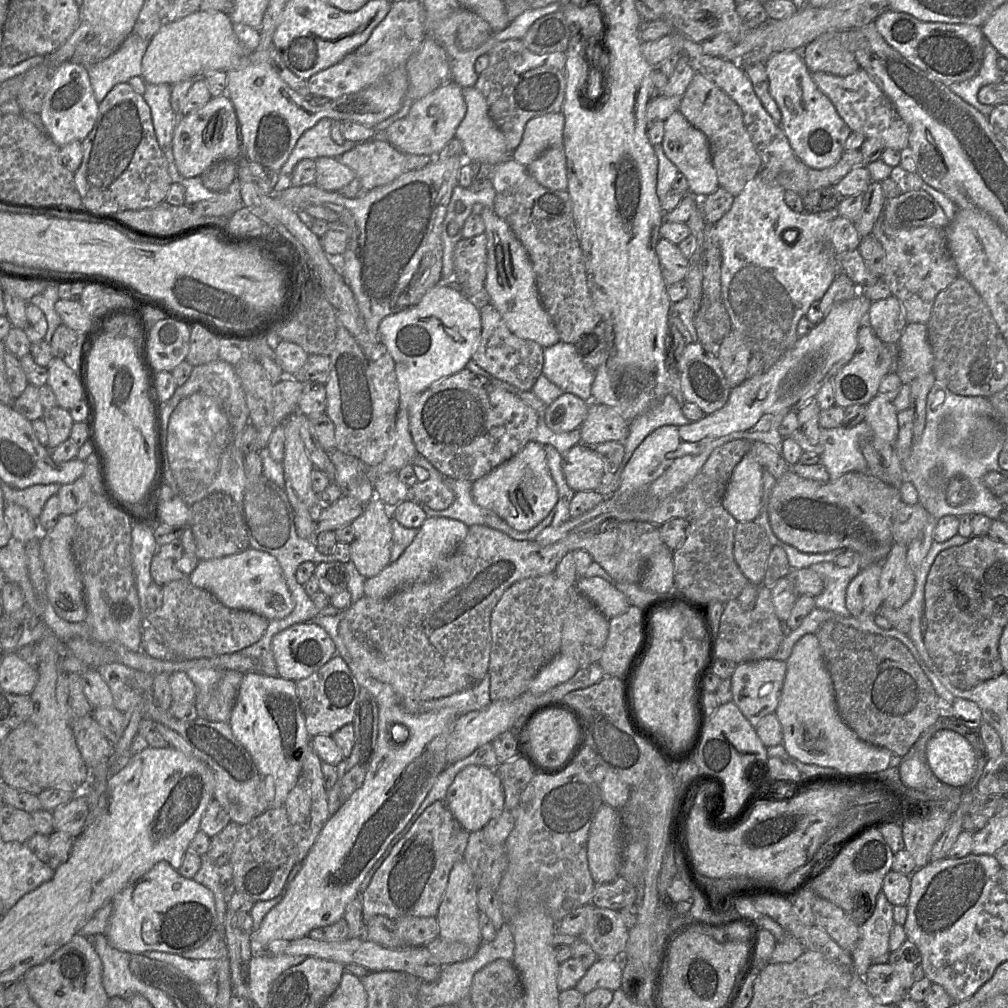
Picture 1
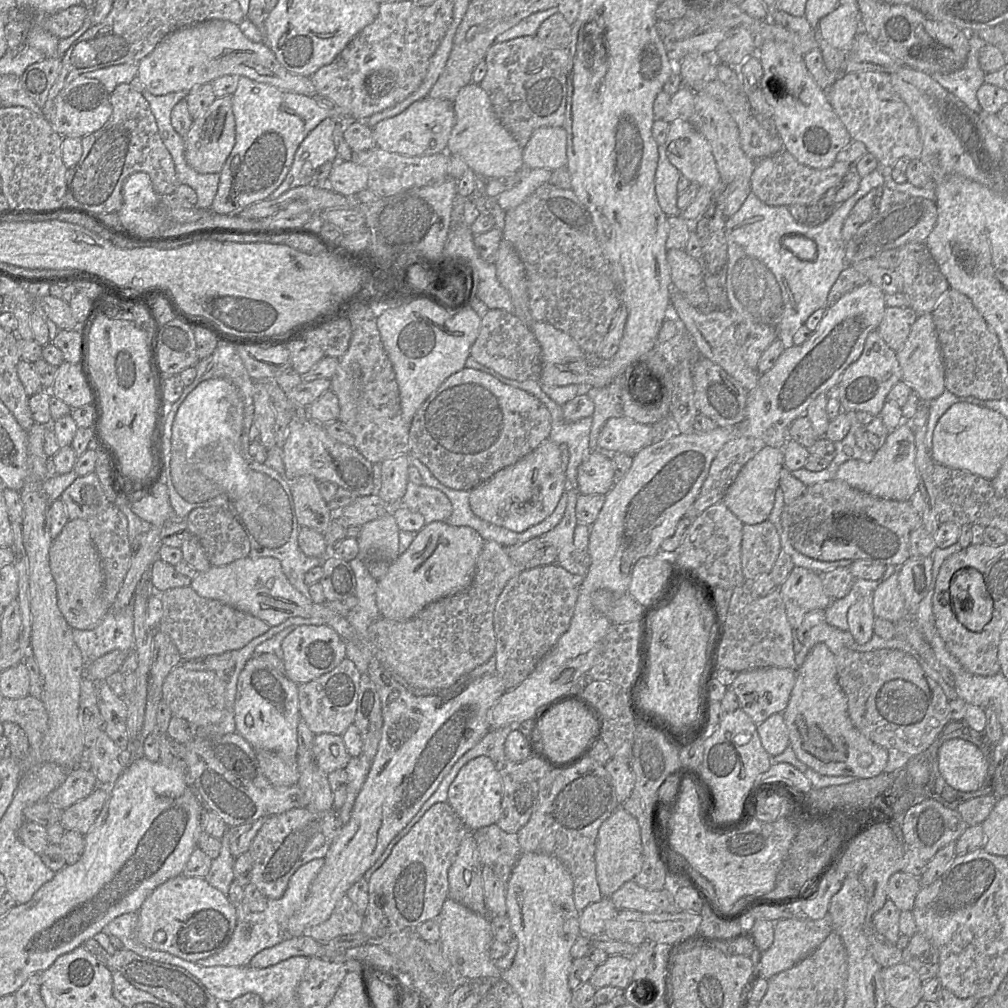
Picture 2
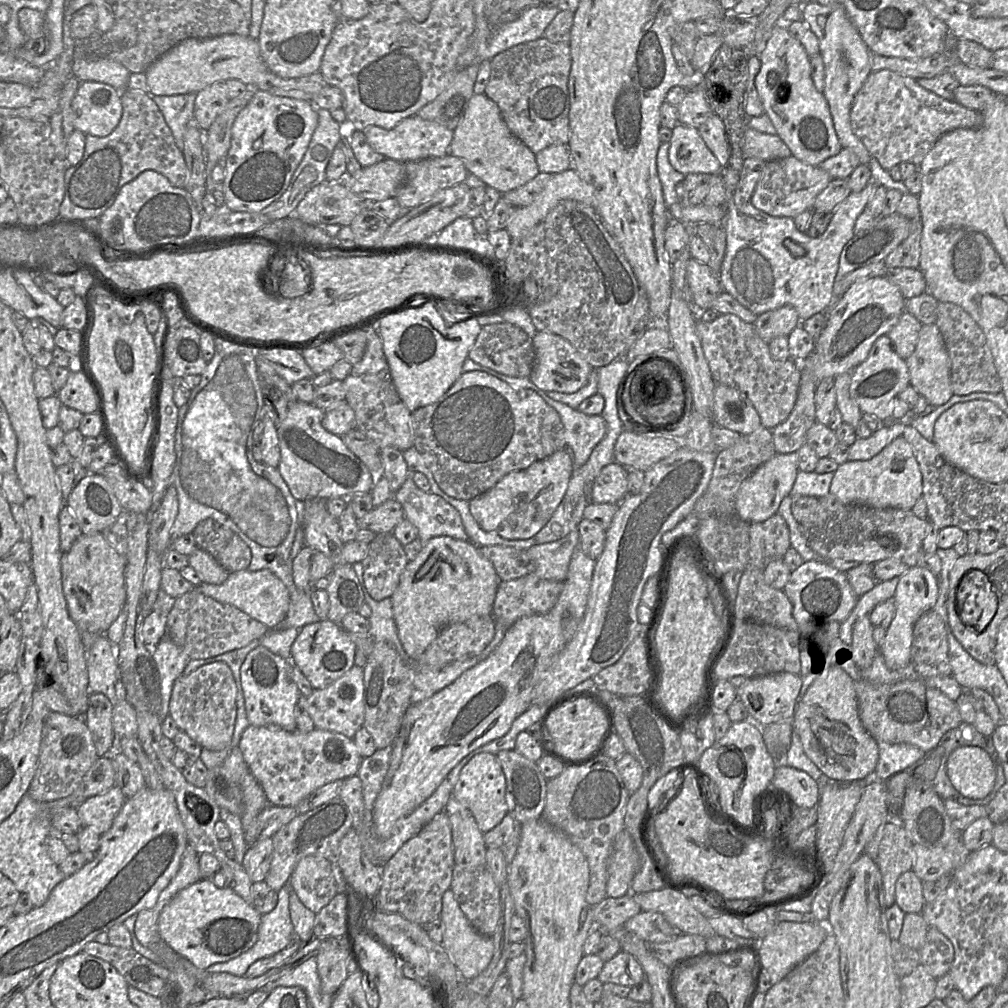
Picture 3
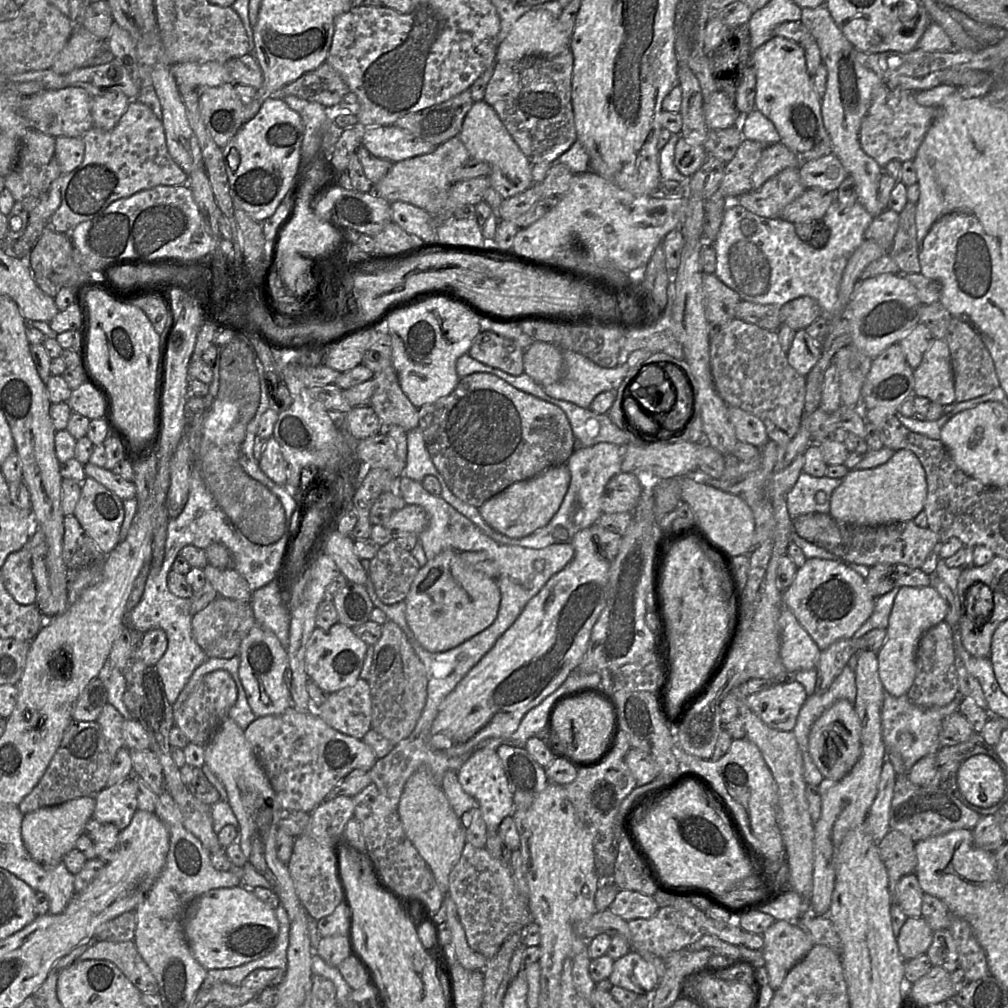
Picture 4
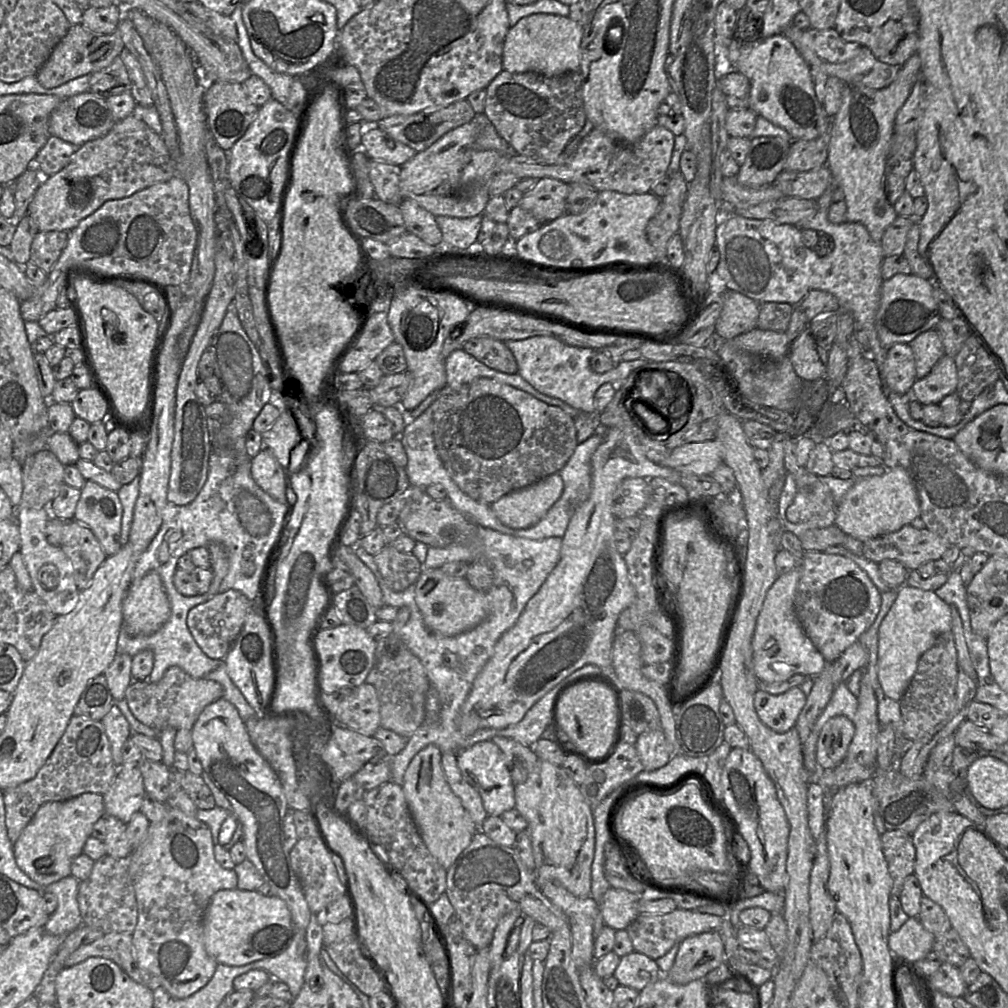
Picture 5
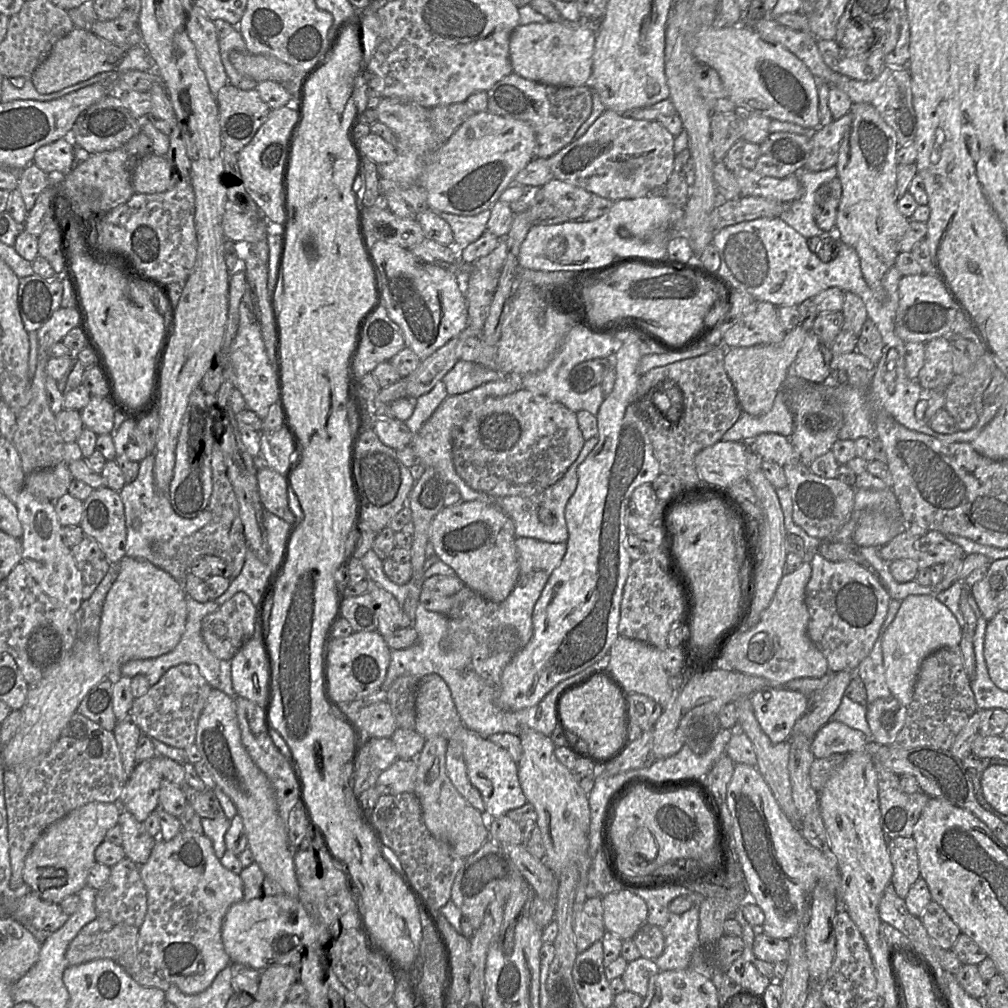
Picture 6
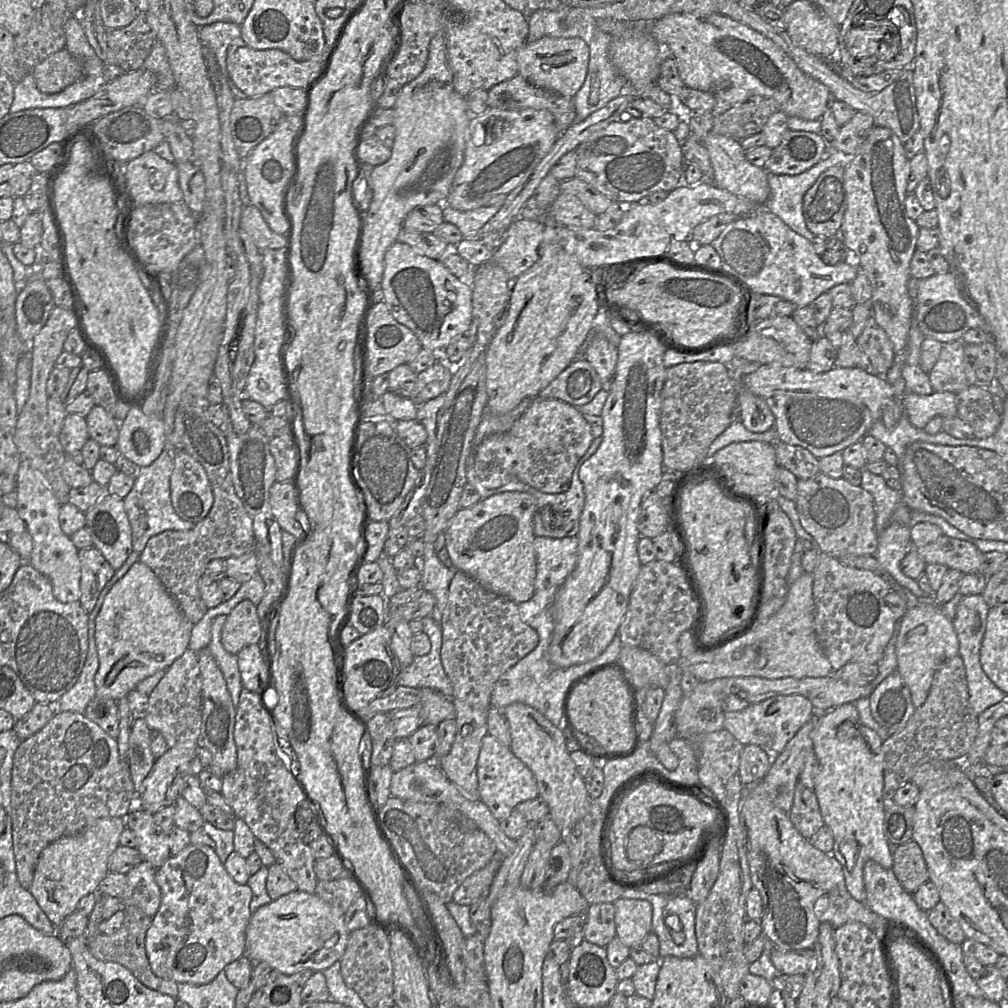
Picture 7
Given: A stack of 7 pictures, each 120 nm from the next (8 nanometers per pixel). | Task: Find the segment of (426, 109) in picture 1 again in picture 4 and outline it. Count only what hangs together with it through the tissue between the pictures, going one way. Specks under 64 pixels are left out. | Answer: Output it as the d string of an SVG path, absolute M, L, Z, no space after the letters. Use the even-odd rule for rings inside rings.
M395 125L362 128L361 144L375 157L392 163L431 153L437 147Z

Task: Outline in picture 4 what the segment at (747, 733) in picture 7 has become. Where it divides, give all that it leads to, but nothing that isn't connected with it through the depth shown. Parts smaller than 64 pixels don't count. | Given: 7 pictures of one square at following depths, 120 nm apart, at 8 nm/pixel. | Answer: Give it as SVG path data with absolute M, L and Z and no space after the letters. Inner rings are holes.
M793 680L750 694L746 704L770 728L789 732L793 730L806 698L803 686Z

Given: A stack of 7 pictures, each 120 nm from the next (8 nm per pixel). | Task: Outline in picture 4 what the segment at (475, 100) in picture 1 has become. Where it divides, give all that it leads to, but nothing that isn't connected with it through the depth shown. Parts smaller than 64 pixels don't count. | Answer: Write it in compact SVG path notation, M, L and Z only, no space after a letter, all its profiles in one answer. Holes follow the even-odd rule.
M484 100L473 102L472 107L464 118L458 137L466 147L471 158L489 164L491 168L488 177L490 187L503 200L523 193L534 184L531 173L532 164L514 142L496 111Z

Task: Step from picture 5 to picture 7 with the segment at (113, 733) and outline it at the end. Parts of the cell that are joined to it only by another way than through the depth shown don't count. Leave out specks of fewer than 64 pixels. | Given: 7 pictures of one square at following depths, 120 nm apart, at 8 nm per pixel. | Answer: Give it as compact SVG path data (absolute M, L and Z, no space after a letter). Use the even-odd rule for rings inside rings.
M144 718L134 719L129 736L127 762L131 780L137 793L156 760L150 748L151 732L152 730Z

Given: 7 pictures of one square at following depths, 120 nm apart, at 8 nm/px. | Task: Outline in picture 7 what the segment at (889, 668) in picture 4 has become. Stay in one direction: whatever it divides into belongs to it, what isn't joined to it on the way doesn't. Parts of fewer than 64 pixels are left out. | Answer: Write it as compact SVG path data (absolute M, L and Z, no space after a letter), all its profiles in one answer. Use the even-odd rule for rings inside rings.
M920 603L909 607L899 622L895 645L896 671L907 684L912 703L920 707L926 700L935 672L947 660L959 655L959 641L953 622L936 603Z

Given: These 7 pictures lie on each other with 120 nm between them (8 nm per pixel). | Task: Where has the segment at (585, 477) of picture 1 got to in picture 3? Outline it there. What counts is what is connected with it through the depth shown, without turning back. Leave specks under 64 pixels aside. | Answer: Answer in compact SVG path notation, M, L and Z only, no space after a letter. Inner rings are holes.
M617 461L605 466L596 478L591 501L597 504L619 504L628 495L628 470Z

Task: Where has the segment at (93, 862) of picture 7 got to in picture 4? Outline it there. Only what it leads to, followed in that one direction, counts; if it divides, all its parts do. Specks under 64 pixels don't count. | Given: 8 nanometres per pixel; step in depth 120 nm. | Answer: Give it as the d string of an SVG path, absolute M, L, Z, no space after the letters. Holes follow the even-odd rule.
M81 797L26 814L21 825L21 837L29 855L45 867L61 864L64 856L75 849L76 841L84 834L87 822L92 819L94 808L94 798Z

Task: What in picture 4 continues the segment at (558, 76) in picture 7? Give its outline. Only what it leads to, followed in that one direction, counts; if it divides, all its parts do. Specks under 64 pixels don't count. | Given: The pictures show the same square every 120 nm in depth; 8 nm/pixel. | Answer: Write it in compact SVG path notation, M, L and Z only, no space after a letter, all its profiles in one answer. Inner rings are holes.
M532 9L515 22L505 39L498 45L496 62L519 60L531 55L553 57L570 49L570 41L571 36L562 31L558 17L547 10Z

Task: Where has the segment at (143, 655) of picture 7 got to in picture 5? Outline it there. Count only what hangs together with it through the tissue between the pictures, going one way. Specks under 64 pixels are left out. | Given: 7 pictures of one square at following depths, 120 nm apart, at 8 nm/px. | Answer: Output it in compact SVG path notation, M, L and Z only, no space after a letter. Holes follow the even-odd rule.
M150 571L139 580L133 580L122 604L123 629L132 635L151 635L170 618L171 606L159 574Z

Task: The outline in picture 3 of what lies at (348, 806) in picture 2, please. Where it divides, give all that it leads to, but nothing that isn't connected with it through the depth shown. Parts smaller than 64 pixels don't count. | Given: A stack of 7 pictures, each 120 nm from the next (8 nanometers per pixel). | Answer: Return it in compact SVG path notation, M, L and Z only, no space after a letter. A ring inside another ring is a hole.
M391 746L376 750L374 754L362 759L357 776L362 782L362 792L365 808L373 810L377 796L383 787L391 754Z

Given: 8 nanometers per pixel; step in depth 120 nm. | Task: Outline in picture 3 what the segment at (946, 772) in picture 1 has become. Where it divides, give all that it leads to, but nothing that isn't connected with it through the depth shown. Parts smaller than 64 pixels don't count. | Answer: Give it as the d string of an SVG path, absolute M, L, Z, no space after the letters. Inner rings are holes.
M975 746L955 749L947 760L946 770L953 787L970 799L985 798L992 791L996 780L991 756Z

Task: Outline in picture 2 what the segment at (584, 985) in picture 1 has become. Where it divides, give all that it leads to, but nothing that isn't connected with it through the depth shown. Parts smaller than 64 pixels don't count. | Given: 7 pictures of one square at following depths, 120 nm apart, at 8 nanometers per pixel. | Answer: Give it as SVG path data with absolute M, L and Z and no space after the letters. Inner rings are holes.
M610 955L601 965L598 965L588 980L594 988L612 986L625 989L629 986L635 972L632 959L622 955Z

